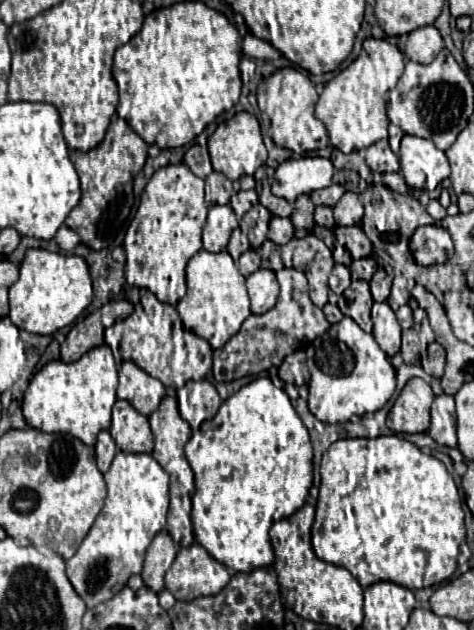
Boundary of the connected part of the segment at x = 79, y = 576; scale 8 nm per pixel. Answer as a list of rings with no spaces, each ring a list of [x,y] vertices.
[[[119,451],[105,473],[107,499],[77,553],[65,561],[65,573],[77,595],[91,609],[119,593],[127,579],[141,573],[151,539],[165,527],[169,507],[169,475],[149,453]]]

